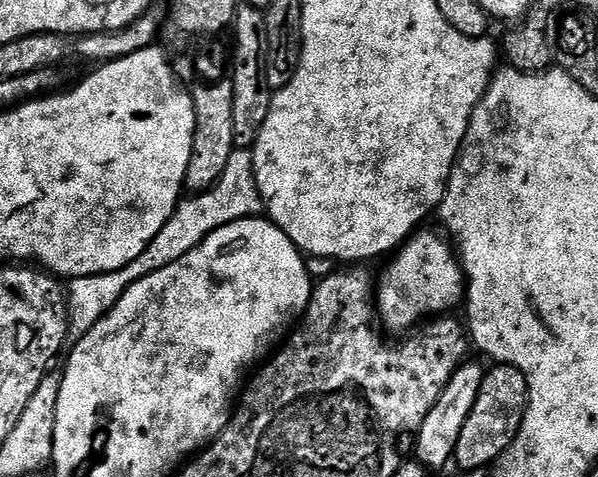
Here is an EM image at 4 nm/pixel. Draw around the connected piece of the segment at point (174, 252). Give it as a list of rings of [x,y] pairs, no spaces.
[[[237,147],[233,155],[229,155],[229,167],[225,175],[211,189],[204,193],[187,195],[179,202],[173,215],[165,223],[147,250],[133,263],[129,263],[121,271],[77,277],[70,282],[67,289],[67,318],[71,324],[70,336],[78,339],[86,335],[101,318],[111,312],[111,308],[121,299],[121,295],[131,284],[145,275],[189,255],[213,231],[225,227],[234,221],[246,217],[258,217],[264,212],[263,196],[259,194],[255,178],[253,152],[250,148]]]

